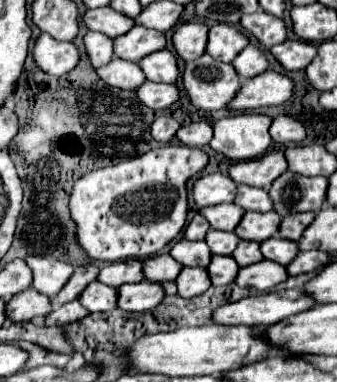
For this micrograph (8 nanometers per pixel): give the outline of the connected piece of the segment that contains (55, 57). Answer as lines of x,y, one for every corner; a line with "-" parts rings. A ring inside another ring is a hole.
41,33
33,49
35,63
49,75
61,77
75,69
81,59
81,51
73,43
55,41
51,35

